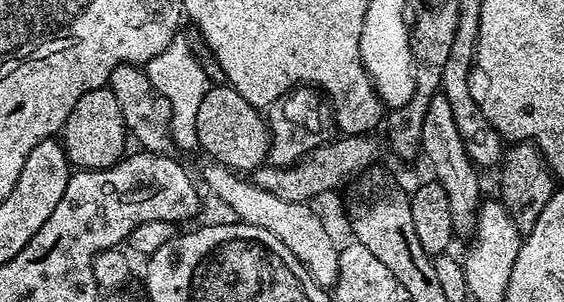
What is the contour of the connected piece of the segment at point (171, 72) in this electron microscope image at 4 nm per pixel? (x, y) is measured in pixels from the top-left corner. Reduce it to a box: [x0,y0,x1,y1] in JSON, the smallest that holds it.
[144,37,207,150]

